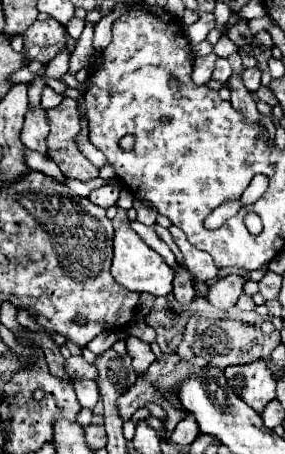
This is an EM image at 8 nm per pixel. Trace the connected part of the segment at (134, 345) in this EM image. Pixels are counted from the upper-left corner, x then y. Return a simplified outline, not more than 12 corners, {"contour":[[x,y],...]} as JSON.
{"contour":[[127,339],[127,353],[137,375],[145,375],[155,361],[149,343]]}

